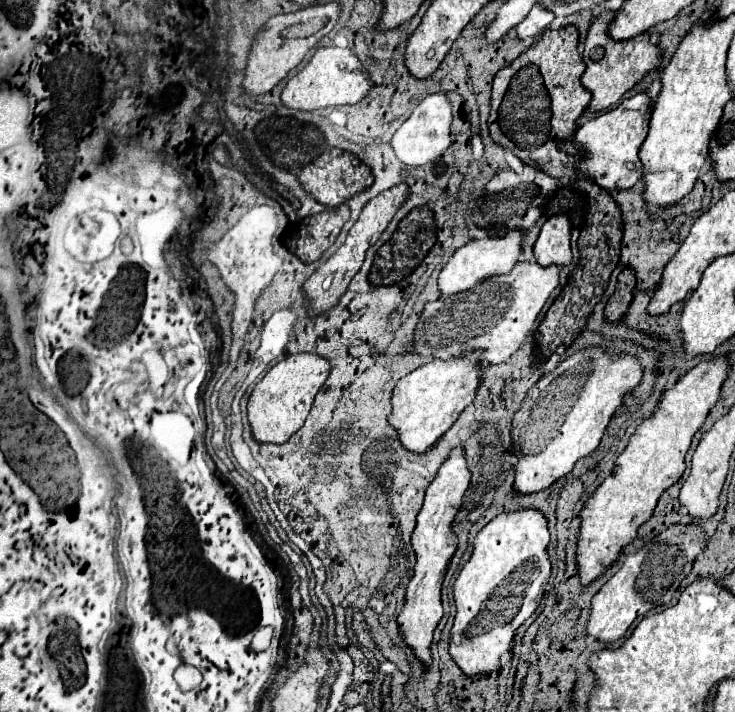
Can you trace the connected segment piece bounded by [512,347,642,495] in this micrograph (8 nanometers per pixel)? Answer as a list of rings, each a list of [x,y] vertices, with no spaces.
[[[592,347],[592,349],[580,349],[568,359],[564,359],[554,371],[544,375],[526,395],[520,411],[516,411],[512,421],[512,447],[514,455],[518,457],[516,463],[516,475],[512,491],[514,495],[528,495],[548,489],[554,481],[564,477],[574,469],[574,463],[580,457],[590,455],[604,435],[606,425],[610,423],[616,409],[622,405],[622,399],[626,393],[630,393],[642,379],[642,369],[636,357],[632,355],[606,355],[604,349]]]

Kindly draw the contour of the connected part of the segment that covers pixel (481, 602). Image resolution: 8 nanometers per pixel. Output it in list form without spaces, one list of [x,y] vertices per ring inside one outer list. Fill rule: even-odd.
[[[538,509],[502,513],[476,535],[474,553],[454,581],[458,613],[450,631],[448,649],[466,677],[496,671],[516,629],[536,611],[552,569],[546,553],[548,543],[548,521]]]

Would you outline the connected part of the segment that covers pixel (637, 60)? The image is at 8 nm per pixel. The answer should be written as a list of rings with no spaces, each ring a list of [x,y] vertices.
[[[612,11],[600,13],[596,23],[592,23],[586,43],[584,43],[582,57],[586,63],[586,71],[582,73],[580,81],[592,93],[592,99],[588,105],[588,111],[592,111],[592,113],[604,111],[604,109],[612,107],[614,103],[618,103],[626,91],[630,91],[646,73],[650,73],[652,69],[656,69],[660,65],[660,49],[658,49],[658,45],[654,45],[650,41],[648,33],[642,33],[642,35],[638,35],[634,39],[626,39],[626,41],[610,39],[606,29],[608,29],[608,23],[612,21],[612,17],[614,17]]]

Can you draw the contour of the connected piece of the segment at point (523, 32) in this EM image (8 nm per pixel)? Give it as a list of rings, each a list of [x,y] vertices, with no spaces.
[[[534,7],[528,13],[528,17],[514,27],[514,33],[522,41],[534,39],[552,23],[552,19],[554,19],[554,15],[548,15],[548,11],[544,11],[544,7]]]

